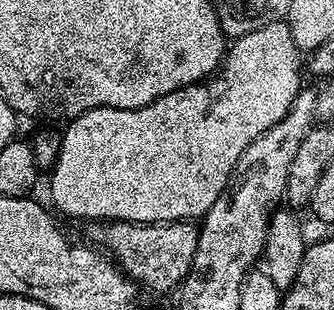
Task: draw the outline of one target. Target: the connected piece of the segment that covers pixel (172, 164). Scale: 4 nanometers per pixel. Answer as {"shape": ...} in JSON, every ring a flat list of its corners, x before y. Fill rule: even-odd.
{"shape":[[284,21,272,22,263,28,255,28,255,32,247,32,247,36,232,39,219,73,210,77,204,84,182,86,180,90,171,92,138,110,95,108,83,112,78,118,72,119,66,125,69,127,66,128,65,134,60,135,61,150,52,164,51,173,53,175,49,178,49,194,53,197,54,204,63,213,70,214,73,218,101,218,100,220,111,222,184,222,204,218,211,204,219,200,226,184,229,183,229,177,233,175,233,169,239,156,243,156,245,149,263,132,267,132,267,128,279,124,279,120,287,116,295,96,303,88,301,70,303,74,303,58,291,36,288,25]]}

